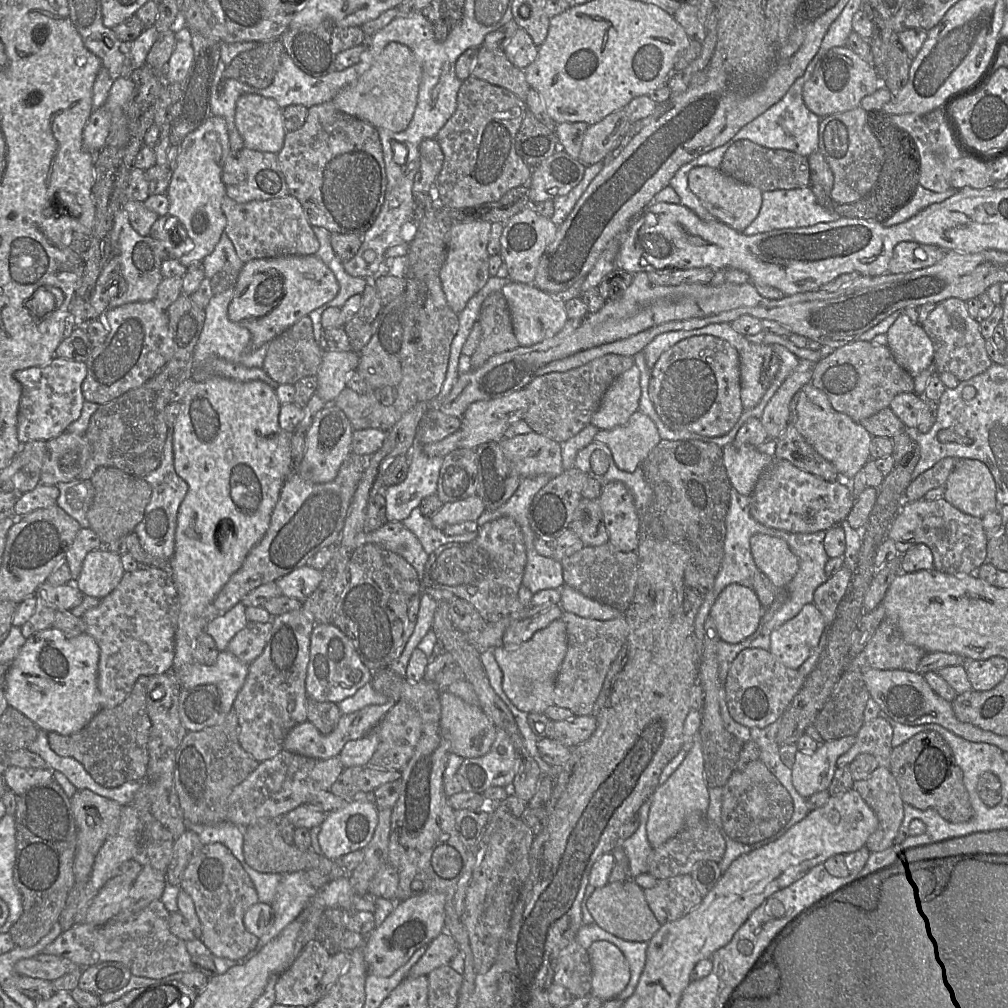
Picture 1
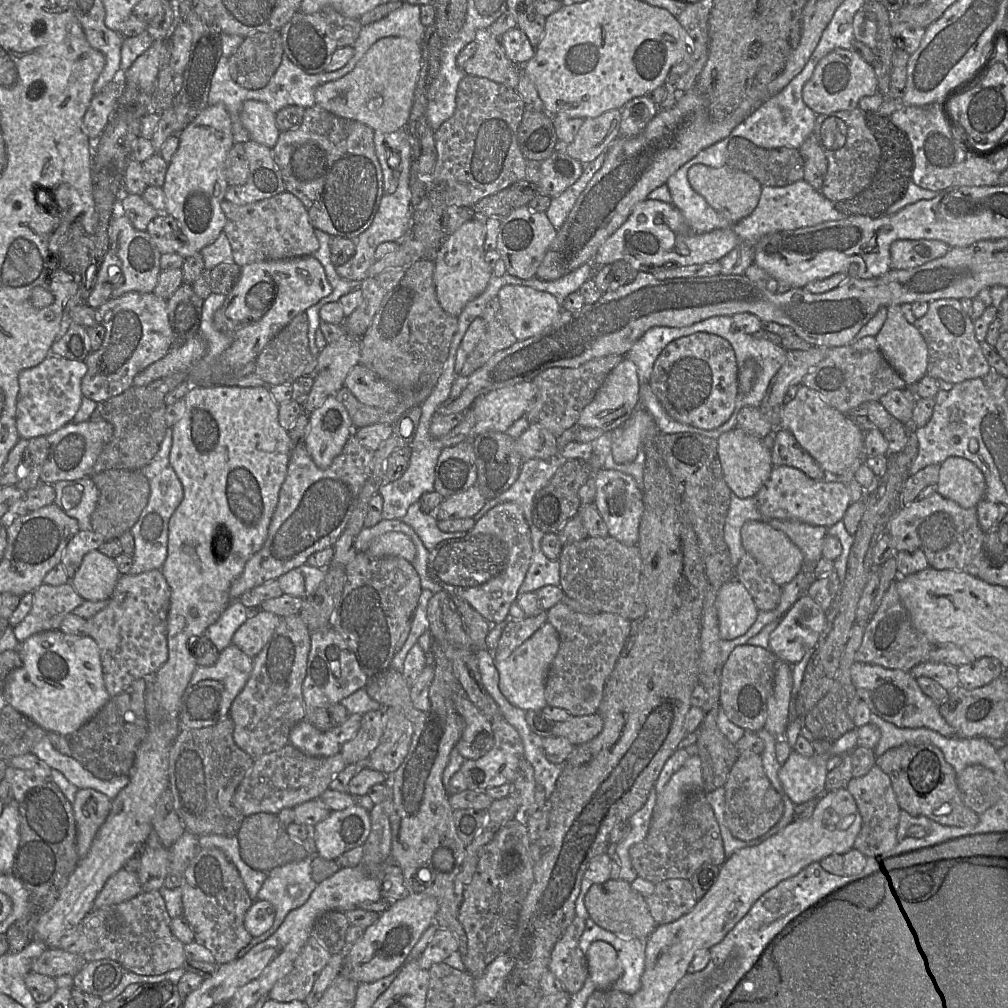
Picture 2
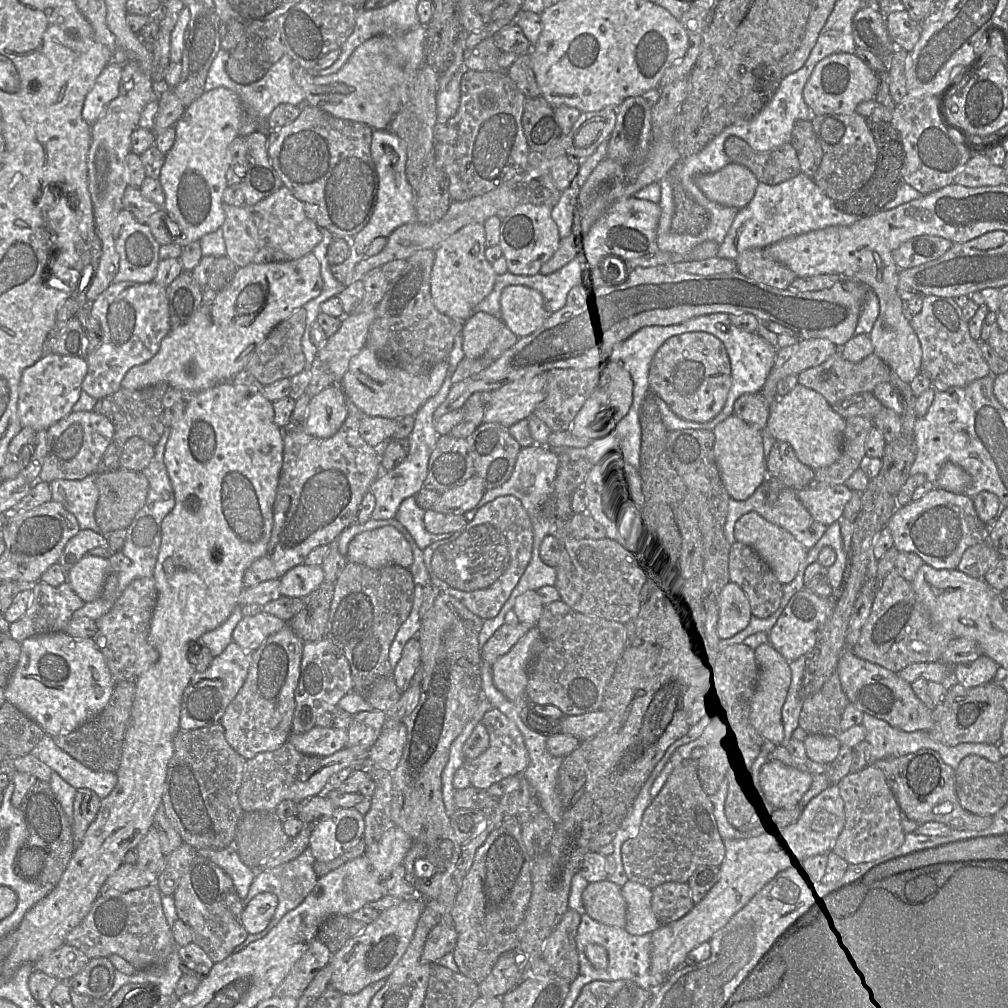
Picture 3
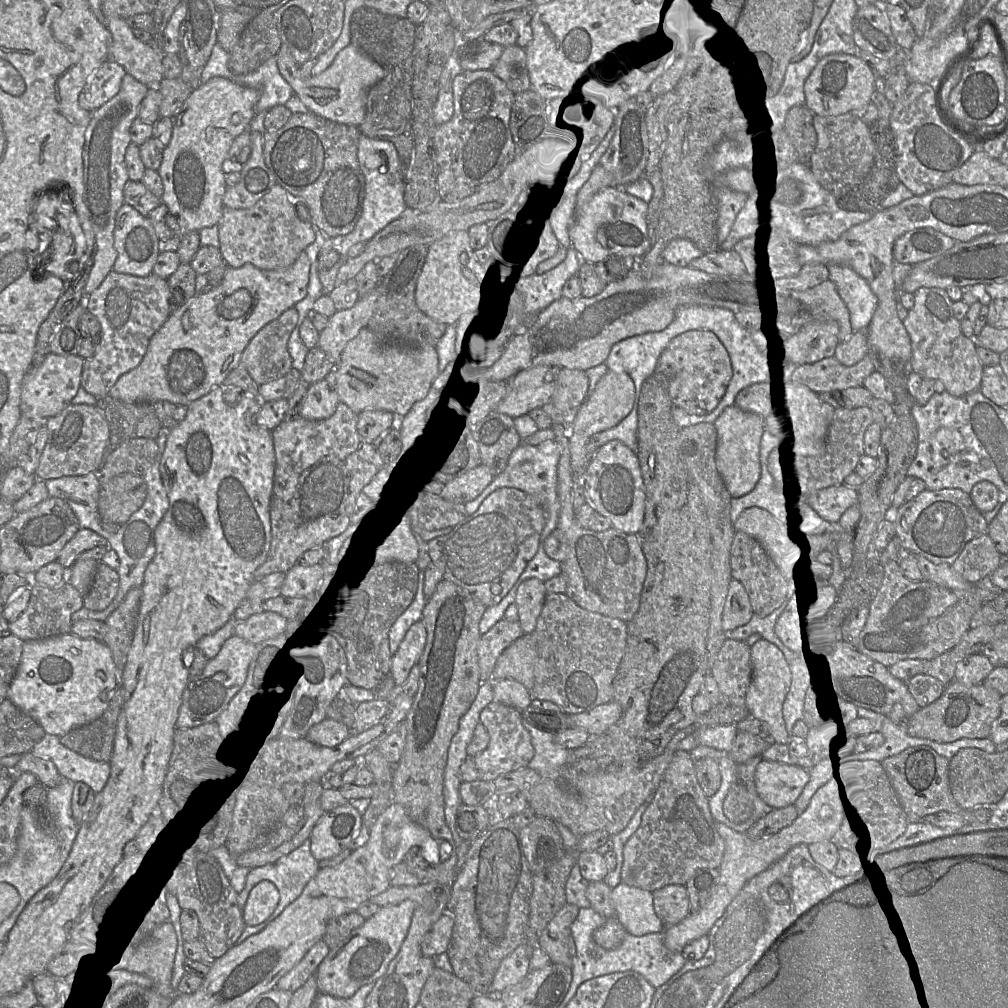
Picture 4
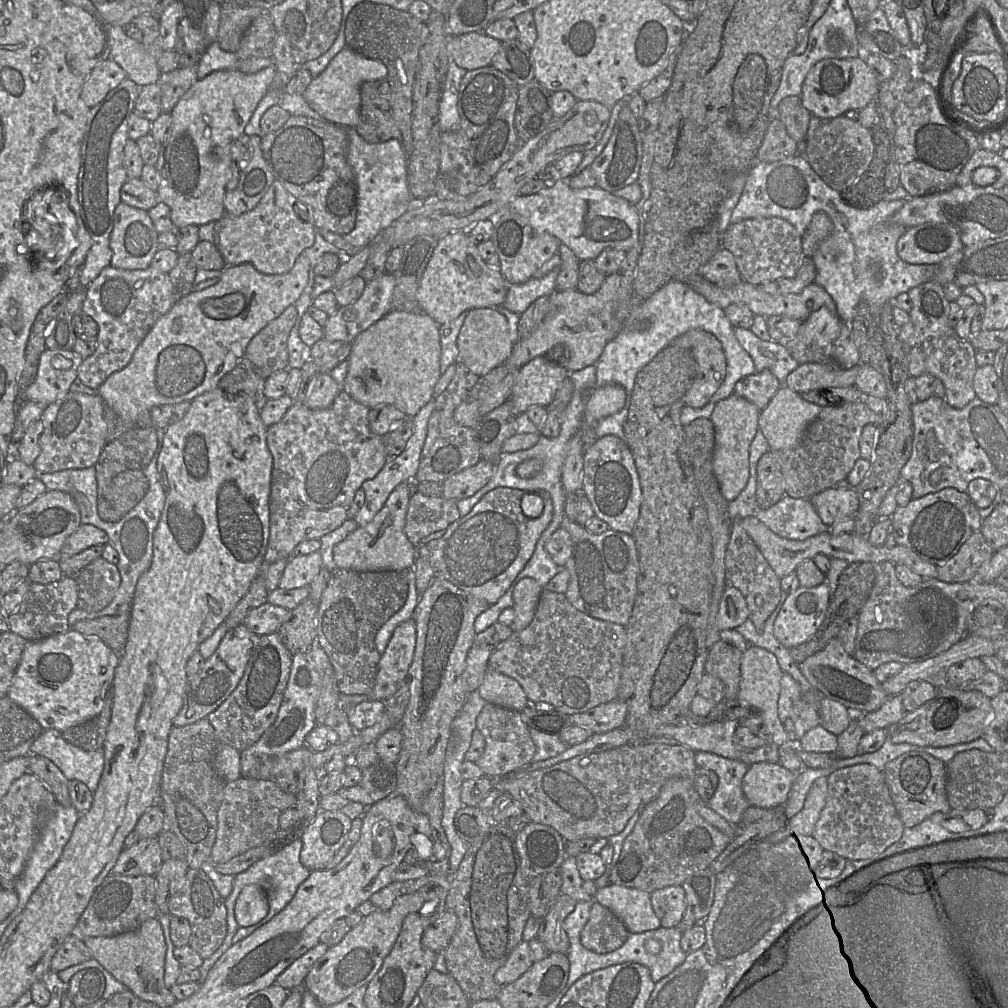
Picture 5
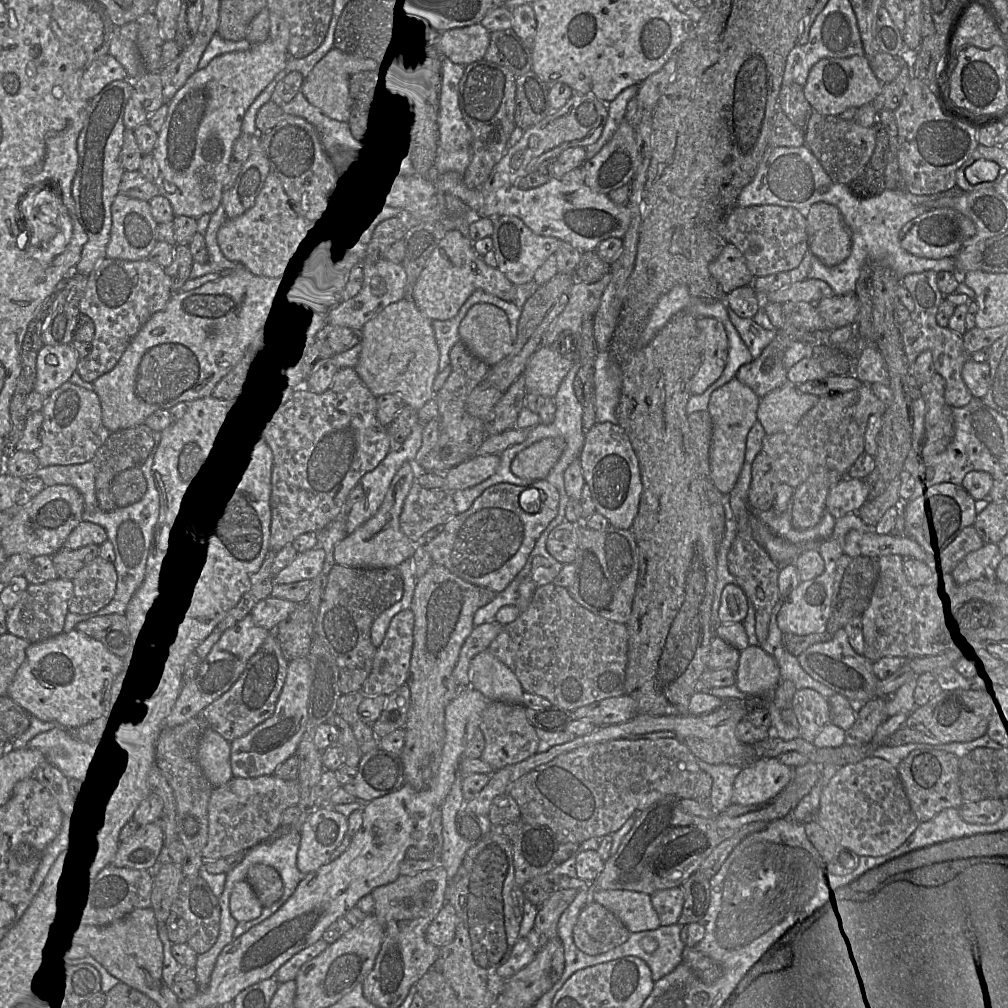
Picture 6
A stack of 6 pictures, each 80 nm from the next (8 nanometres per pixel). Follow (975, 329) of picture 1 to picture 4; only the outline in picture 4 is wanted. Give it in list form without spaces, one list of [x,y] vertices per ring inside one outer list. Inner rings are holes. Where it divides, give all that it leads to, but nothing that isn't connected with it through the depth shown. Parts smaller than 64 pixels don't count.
[[[918,289],[914,294],[914,306],[903,321],[911,340],[912,355],[909,369],[923,378],[941,380],[946,391],[954,397],[962,397],[978,391],[984,366],[977,355],[976,343],[961,331],[960,321],[953,312],[953,301],[944,289]]]

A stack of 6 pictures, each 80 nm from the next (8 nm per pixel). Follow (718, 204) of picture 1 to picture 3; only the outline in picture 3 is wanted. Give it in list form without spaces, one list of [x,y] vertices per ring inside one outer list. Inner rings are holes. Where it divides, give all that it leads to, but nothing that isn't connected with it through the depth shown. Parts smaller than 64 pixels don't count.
[[[729,163],[714,173],[697,175],[694,183],[709,200],[741,209],[753,199],[759,181],[746,166]]]

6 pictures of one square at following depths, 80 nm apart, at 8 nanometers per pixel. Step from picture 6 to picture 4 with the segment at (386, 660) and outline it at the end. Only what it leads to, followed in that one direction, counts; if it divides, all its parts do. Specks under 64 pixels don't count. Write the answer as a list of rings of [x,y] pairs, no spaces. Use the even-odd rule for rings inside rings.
[[[418,621],[409,628],[397,652],[391,658],[389,675],[398,688],[404,685],[412,667],[418,664],[425,643],[426,630],[423,623]]]

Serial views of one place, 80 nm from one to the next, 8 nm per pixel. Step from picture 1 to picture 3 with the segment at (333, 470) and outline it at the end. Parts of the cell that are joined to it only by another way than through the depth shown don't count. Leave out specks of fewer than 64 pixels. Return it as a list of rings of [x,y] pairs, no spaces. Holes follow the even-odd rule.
[[[334,384],[310,399],[301,426],[309,435],[326,439],[341,428],[347,416],[345,393]]]

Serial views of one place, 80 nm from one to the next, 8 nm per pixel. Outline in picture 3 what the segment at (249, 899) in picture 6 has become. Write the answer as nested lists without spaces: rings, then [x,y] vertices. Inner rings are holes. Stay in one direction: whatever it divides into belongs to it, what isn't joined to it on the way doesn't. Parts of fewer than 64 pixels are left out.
[[[263,892],[256,895],[244,907],[242,923],[249,934],[263,931],[270,923],[278,905],[275,894]]]

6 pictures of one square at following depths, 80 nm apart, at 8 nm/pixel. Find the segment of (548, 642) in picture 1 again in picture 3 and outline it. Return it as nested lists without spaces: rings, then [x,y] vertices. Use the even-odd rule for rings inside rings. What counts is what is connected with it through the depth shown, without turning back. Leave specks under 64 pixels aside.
[[[533,626],[517,643],[511,648],[511,650],[500,657],[493,665],[493,682],[498,690],[510,701],[527,699],[526,685],[528,681],[528,671],[530,664],[537,654],[543,648],[543,638],[537,628]]]

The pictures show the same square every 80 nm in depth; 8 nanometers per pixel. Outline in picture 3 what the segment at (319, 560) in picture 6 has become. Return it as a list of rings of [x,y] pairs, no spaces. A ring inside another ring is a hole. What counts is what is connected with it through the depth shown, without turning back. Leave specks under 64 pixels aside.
[[[298,564],[280,577],[280,594],[304,598],[324,581],[321,565]]]

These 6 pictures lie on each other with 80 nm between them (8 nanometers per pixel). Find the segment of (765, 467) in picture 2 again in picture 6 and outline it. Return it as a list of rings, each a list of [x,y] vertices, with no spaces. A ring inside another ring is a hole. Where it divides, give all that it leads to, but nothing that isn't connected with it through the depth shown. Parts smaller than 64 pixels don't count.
[[[736,377],[716,389],[710,396],[708,412],[713,423],[710,450],[711,480],[722,494],[730,494],[741,473],[747,435],[757,419],[760,398]]]

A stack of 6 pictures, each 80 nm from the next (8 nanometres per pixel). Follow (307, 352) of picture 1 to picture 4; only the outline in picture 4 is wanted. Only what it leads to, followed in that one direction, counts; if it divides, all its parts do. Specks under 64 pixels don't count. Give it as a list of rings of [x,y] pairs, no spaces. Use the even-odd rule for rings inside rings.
[[[292,307],[265,325],[249,342],[241,364],[260,386],[285,377],[293,368],[288,340],[298,322],[298,312]]]

